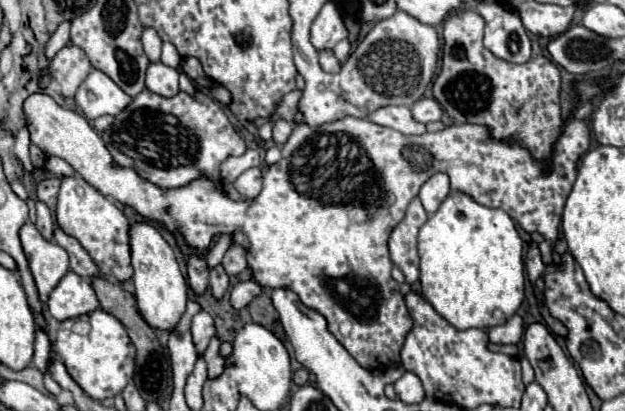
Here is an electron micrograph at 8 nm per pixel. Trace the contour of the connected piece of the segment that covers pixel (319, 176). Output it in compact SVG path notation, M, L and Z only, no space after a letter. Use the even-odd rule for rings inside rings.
M609 77L575 81L579 103L571 111L567 121L563 121L561 135L553 143L553 155L545 161L537 161L525 147L521 147L513 139L493 139L485 125L449 125L447 129L437 133L407 137L395 129L357 117L345 117L315 129L301 123L293 129L291 137L281 147L281 161L277 165L271 165L263 175L263 191L255 199L245 201L229 199L209 179L197 179L185 187L163 191L149 181L143 181L133 169L113 167L103 139L87 123L87 119L69 107L57 105L57 101L43 91L31 93L23 103L23 111L33 145L41 147L47 155L65 159L99 193L111 195L113 199L137 209L147 221L159 221L173 235L179 233L191 247L207 249L213 235L233 233L235 243L247 249L247 261L259 285L271 289L289 287L291 291L295 291L305 307L315 309L327 319L327 329L357 359L361 367L369 371L383 371L387 367L399 365L399 351L413 327L413 319L405 307L405 297L399 291L399 283L391 277L393 263L389 259L387 239L391 235L391 229L403 219L409 201L417 197L423 181L427 181L435 173L445 171L449 175L451 189L469 195L473 201L485 207L503 209L525 233L543 235L543 241L539 243L541 259L545 265L551 265L551 251L559 239L563 205L575 183L577 163L591 145L589 119L593 113L593 99L605 93L605 85L609 81ZM343 321L349 321L349 333L341 331Z

